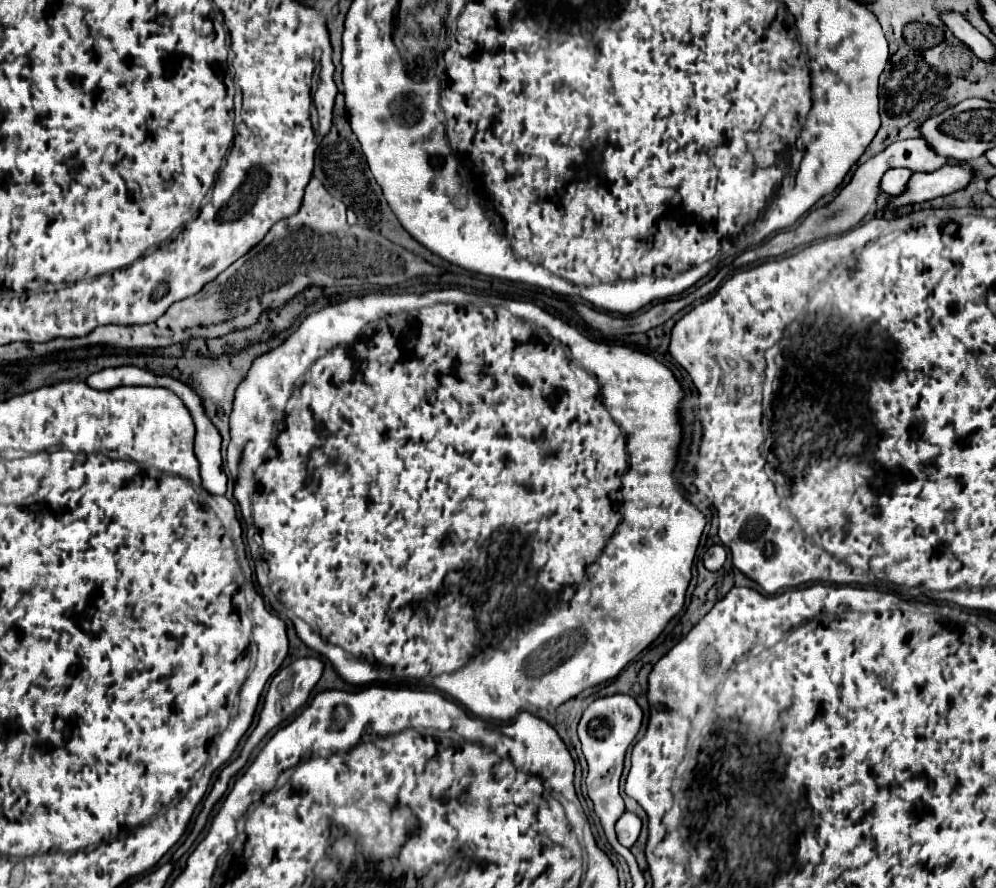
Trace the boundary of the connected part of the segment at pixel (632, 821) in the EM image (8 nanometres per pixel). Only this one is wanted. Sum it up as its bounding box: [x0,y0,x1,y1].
[615,813,641,847]

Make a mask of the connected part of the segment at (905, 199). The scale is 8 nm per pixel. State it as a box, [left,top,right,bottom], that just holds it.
[887,165,971,209]

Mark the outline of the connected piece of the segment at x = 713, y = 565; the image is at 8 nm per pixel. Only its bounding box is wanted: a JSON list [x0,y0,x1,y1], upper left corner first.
[703,545,725,571]

